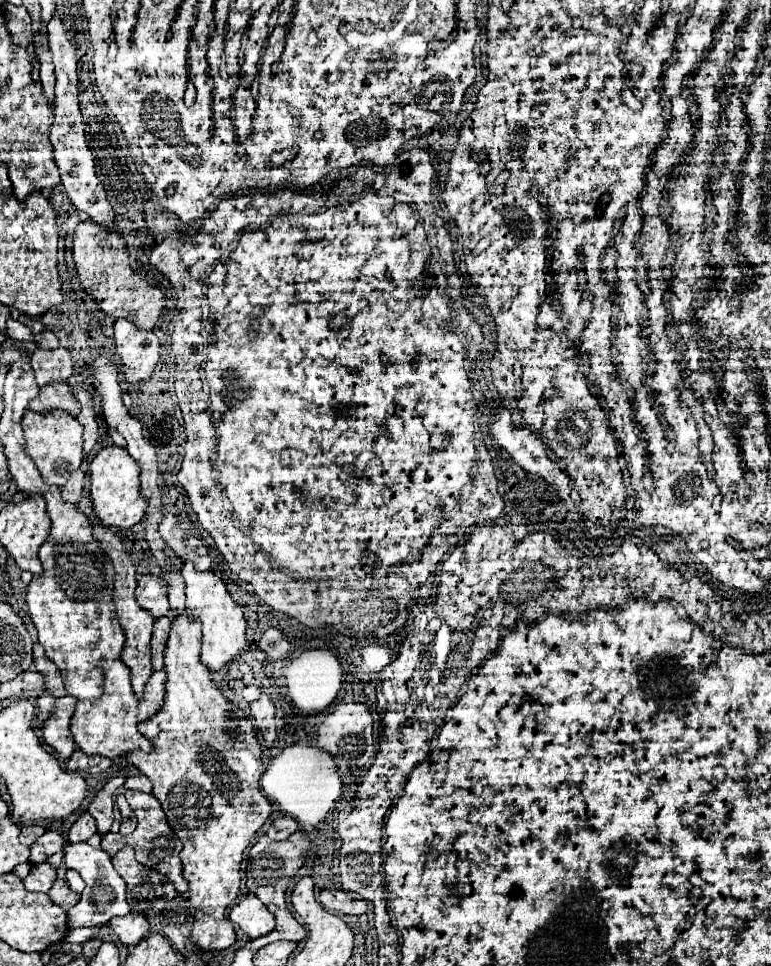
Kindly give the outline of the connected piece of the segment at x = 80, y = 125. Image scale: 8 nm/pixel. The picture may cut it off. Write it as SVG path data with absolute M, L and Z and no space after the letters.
M53 111L55 123L51 127L51 143L55 147L55 163L61 173L61 183L71 199L71 203L79 209L85 211L95 223L105 225L109 231L117 231L113 223L113 209L107 201L105 189L101 181L95 175L95 163L93 155L89 151L88 143L85 143L85 121L83 121L83 111Z

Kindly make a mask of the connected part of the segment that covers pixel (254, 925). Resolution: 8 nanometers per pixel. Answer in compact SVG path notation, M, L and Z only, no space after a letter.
M247 895L241 903L233 905L229 911L229 919L239 925L249 939L269 935L275 927L273 915L255 895Z

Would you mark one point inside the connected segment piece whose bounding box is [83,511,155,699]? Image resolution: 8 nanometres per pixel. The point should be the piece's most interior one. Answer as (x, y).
(138, 625)

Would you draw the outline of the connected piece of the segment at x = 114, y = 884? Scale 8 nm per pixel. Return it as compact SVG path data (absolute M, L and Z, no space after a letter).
M67 843L65 847L65 865L81 875L85 881L85 891L81 893L81 901L67 911L69 927L91 927L91 925L105 925L115 915L127 915L131 911L125 899L125 881L115 871L109 853L103 849L95 849L89 843Z

